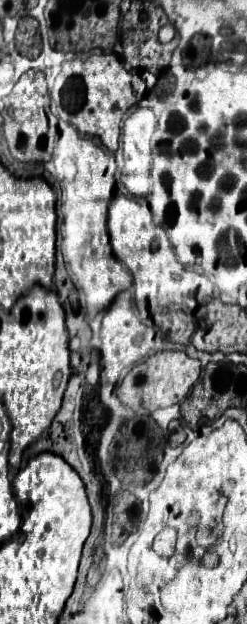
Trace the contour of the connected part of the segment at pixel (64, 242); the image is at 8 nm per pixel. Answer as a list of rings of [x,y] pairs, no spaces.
[[[70,125],[70,139],[60,139],[54,143],[54,157],[50,157],[50,163],[52,163],[56,179],[60,181],[60,191],[58,191],[58,243],[60,243],[60,251],[64,255],[68,275],[80,293],[80,299],[84,299],[86,307],[92,313],[96,313],[100,309],[106,309],[120,291],[126,291],[132,285],[130,271],[114,257],[114,251],[110,249],[110,237],[108,237],[108,227],[106,227],[108,205],[110,205],[112,195],[116,193],[116,177],[114,177],[116,155],[112,151],[106,151],[104,145],[98,143],[94,137],[80,135],[74,129],[74,125]]]

